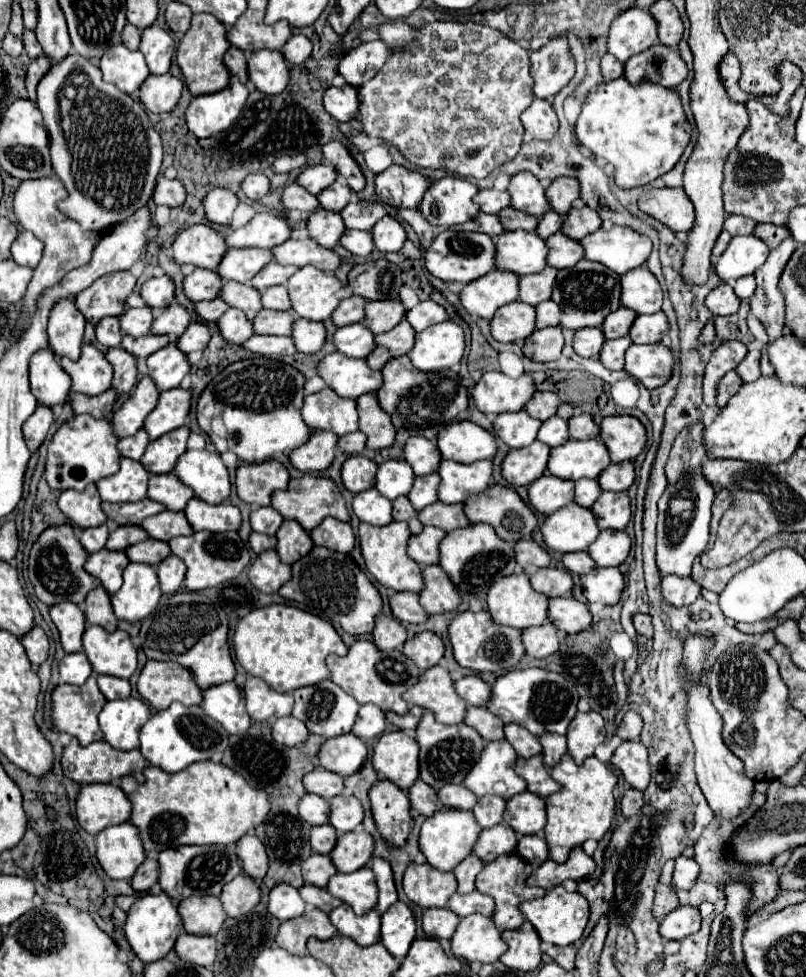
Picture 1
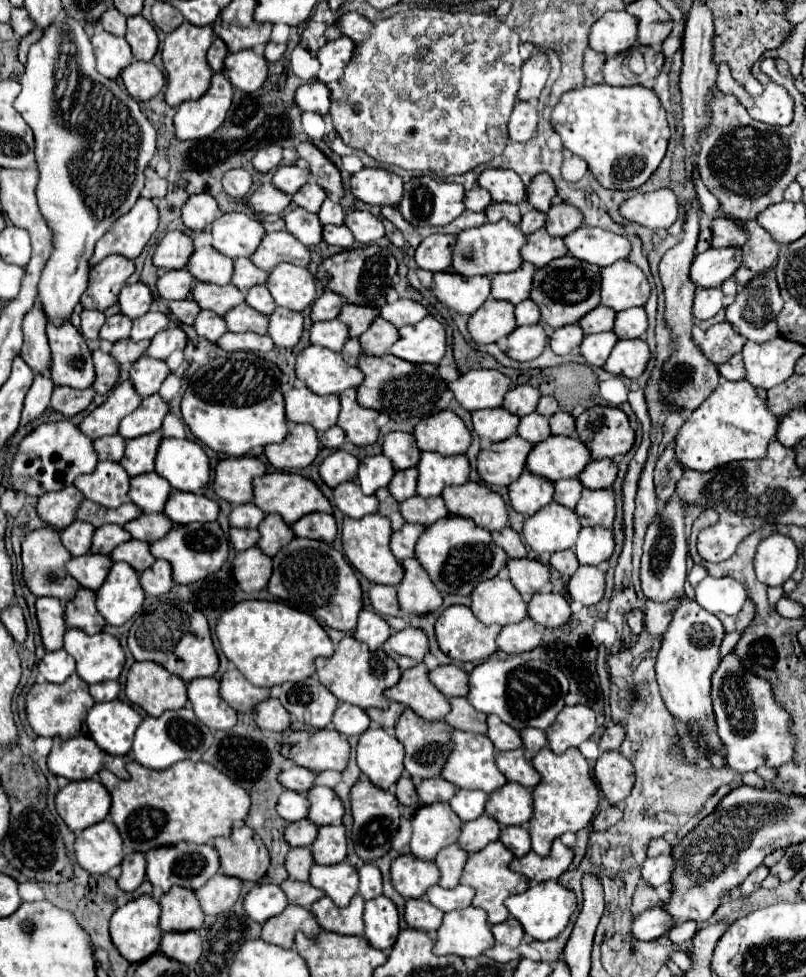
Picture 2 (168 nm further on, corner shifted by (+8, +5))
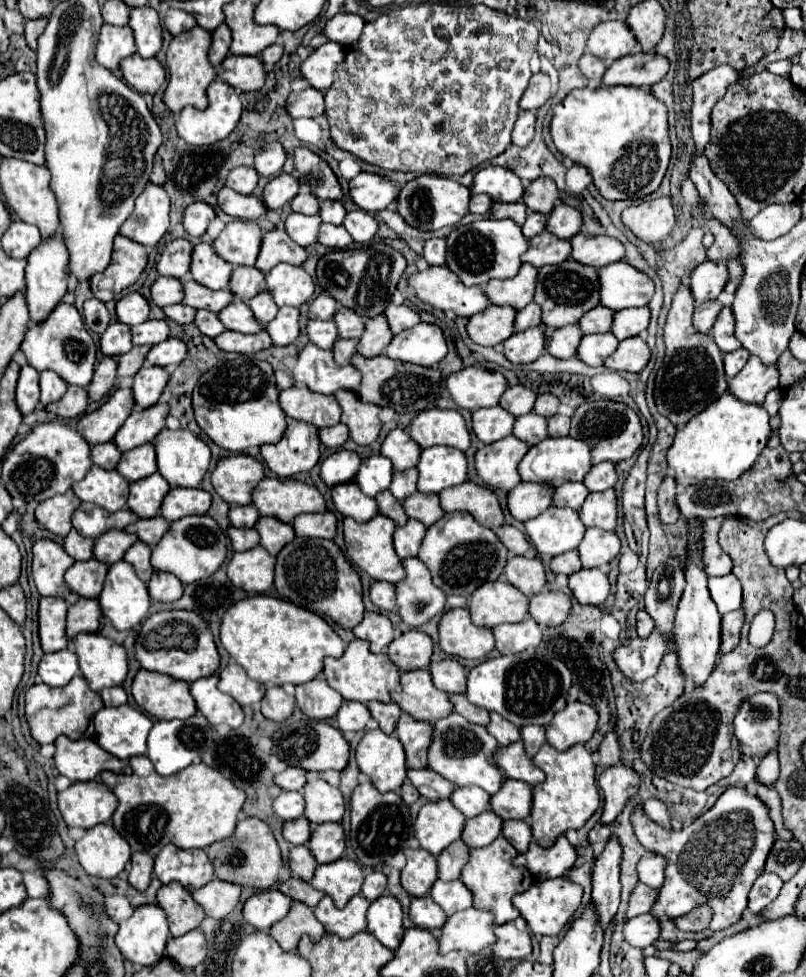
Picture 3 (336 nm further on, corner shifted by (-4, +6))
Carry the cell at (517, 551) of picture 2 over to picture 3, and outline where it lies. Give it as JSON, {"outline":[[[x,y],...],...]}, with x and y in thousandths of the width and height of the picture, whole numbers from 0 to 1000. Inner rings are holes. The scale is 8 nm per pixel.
{"outline":[[[624,537],[624,539],[614,541],[614,546],[624,554],[624,558],[632,562],[632,566],[636,566],[636,568],[656,568],[659,566],[659,558],[644,541],[639,541],[634,537]]]}

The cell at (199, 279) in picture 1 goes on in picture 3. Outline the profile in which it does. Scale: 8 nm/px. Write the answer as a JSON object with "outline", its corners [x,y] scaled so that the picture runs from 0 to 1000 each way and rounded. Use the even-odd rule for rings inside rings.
{"outline":[[[195,284],[195,288],[190,290],[187,294],[187,302],[190,302],[190,308],[197,312],[197,314],[207,314],[207,312],[217,312],[227,306],[227,294],[225,294],[225,288],[222,286],[212,286],[212,284]]]}

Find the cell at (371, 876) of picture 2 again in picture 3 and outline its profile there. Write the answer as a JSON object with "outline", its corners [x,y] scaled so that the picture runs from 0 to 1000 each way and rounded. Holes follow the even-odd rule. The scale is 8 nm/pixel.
{"outline":[[[463,889],[463,892],[455,892],[455,898],[450,902],[450,908],[448,908],[448,914],[458,920],[458,922],[465,922],[470,920],[480,910],[480,900],[475,898],[475,894],[470,889]]]}

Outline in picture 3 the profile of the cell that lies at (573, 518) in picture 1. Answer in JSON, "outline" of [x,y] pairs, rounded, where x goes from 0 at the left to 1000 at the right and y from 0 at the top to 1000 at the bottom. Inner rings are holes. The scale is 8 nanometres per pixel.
{"outline":[[[689,517],[654,533],[651,541],[666,566],[681,570],[716,562],[726,546],[726,537],[718,533],[716,523]]]}

